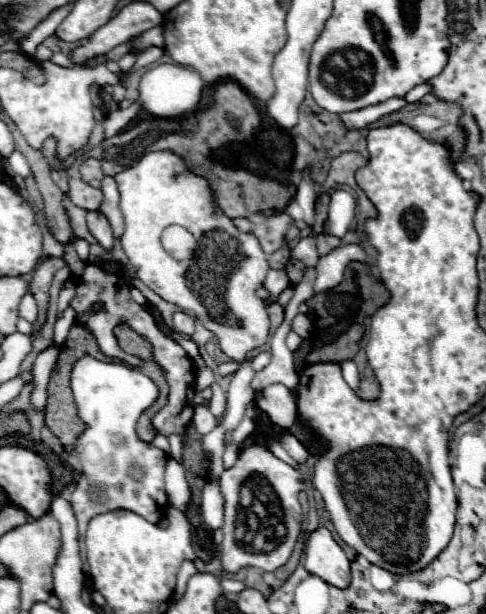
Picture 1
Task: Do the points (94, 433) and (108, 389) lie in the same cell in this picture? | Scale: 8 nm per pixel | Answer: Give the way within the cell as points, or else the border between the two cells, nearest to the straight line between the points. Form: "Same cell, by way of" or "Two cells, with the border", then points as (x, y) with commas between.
Same cell, by way of (108, 411)

